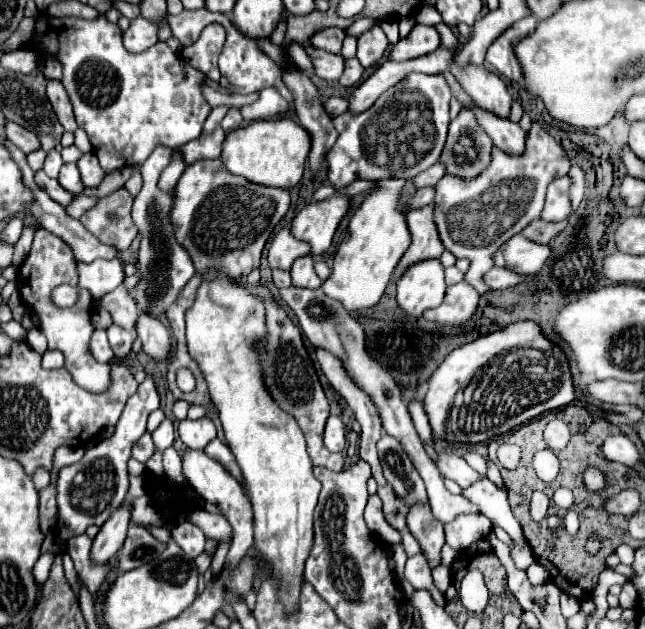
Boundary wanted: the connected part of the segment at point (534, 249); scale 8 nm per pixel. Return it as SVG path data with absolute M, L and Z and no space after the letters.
M522 235L508 239L496 253L494 253L494 267L504 267L520 275L536 273L542 269L544 261L548 259L548 245L536 245Z

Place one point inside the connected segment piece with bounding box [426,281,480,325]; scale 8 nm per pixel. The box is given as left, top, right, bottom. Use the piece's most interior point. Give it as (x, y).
(461, 299)

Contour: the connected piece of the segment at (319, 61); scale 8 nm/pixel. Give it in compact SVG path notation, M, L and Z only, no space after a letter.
M312 45L304 47L308 57L312 59L312 65L314 65L314 73L320 77L320 79L326 79L326 81L336 81L342 71L344 71L344 59L342 55L334 55L334 53L328 53L328 51L322 51L322 49L316 49Z

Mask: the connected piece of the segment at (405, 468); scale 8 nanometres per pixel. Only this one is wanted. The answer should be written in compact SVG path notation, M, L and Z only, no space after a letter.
M384 435L376 447L378 447L380 463L384 469L384 477L394 487L396 495L404 497L408 505L426 501L428 497L426 497L424 481L416 473L416 467L404 453L402 445L394 437Z

